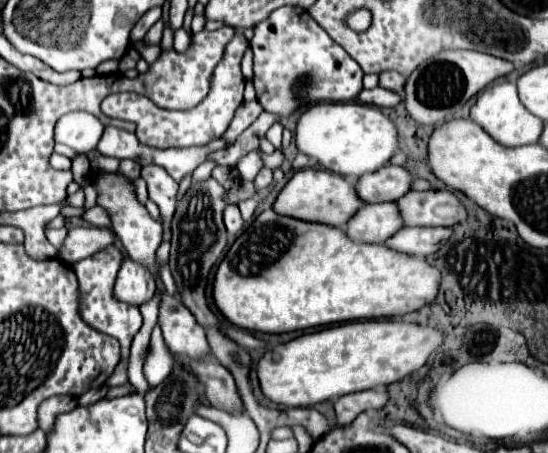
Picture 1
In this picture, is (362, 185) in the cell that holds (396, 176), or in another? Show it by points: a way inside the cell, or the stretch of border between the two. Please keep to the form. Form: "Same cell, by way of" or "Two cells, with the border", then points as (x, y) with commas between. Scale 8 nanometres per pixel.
Same cell, by way of (384, 174)

